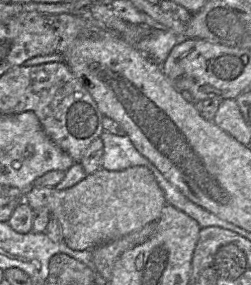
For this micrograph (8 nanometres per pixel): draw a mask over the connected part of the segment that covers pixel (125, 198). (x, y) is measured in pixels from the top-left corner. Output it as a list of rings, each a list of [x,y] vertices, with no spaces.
[[[133,166],[121,171],[99,169],[64,190],[32,186],[23,193],[23,201],[33,209],[47,209],[60,225],[62,241],[72,250],[91,250],[134,232],[150,222],[156,222],[166,205],[164,193],[154,175],[143,166]]]

